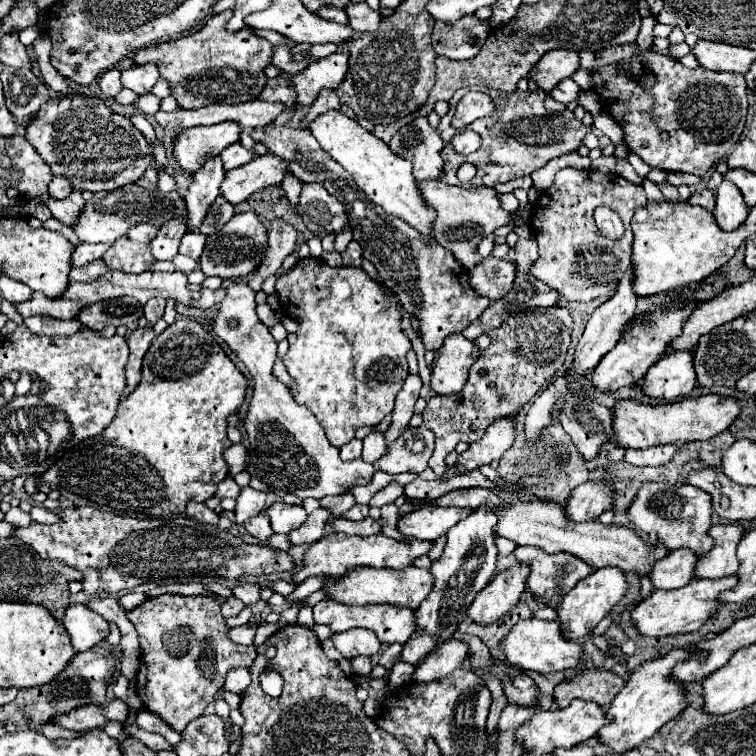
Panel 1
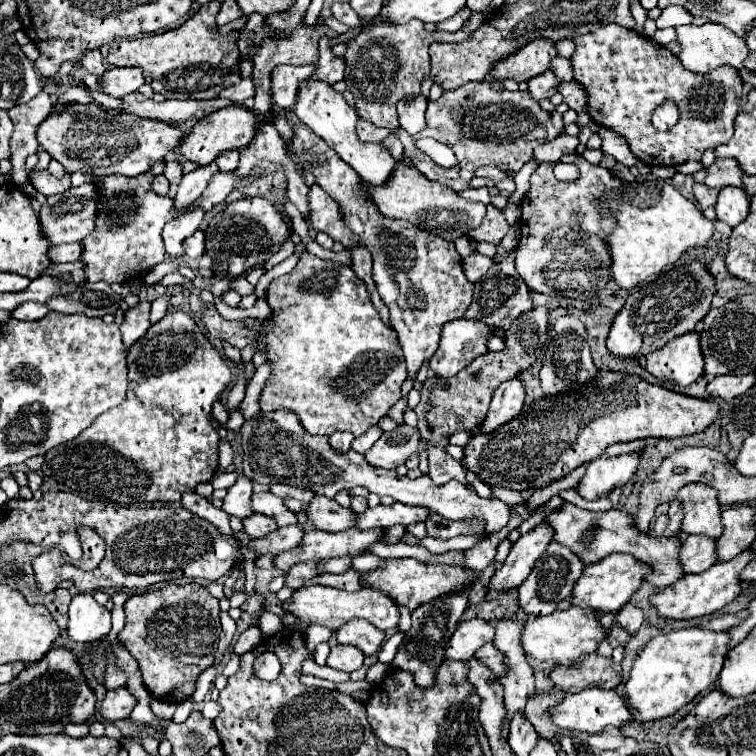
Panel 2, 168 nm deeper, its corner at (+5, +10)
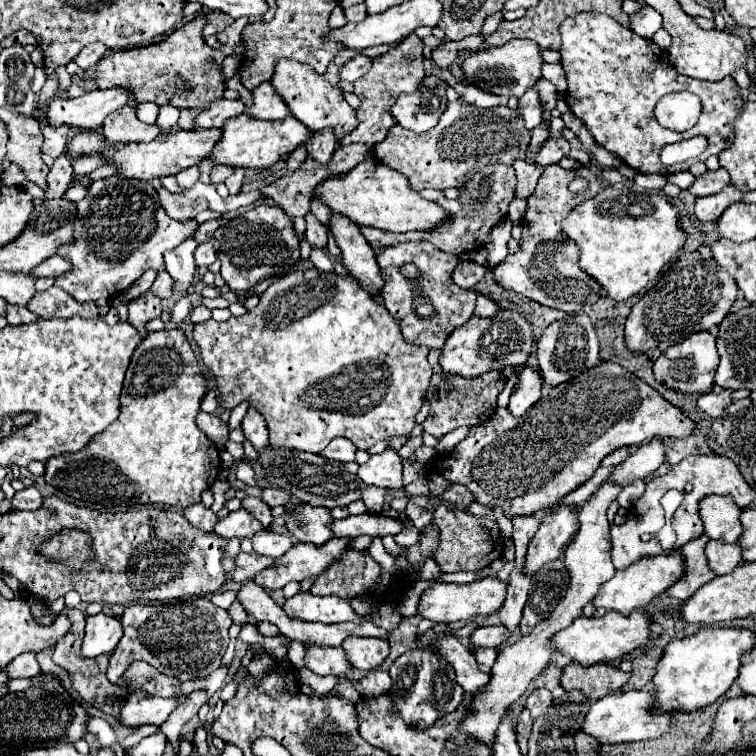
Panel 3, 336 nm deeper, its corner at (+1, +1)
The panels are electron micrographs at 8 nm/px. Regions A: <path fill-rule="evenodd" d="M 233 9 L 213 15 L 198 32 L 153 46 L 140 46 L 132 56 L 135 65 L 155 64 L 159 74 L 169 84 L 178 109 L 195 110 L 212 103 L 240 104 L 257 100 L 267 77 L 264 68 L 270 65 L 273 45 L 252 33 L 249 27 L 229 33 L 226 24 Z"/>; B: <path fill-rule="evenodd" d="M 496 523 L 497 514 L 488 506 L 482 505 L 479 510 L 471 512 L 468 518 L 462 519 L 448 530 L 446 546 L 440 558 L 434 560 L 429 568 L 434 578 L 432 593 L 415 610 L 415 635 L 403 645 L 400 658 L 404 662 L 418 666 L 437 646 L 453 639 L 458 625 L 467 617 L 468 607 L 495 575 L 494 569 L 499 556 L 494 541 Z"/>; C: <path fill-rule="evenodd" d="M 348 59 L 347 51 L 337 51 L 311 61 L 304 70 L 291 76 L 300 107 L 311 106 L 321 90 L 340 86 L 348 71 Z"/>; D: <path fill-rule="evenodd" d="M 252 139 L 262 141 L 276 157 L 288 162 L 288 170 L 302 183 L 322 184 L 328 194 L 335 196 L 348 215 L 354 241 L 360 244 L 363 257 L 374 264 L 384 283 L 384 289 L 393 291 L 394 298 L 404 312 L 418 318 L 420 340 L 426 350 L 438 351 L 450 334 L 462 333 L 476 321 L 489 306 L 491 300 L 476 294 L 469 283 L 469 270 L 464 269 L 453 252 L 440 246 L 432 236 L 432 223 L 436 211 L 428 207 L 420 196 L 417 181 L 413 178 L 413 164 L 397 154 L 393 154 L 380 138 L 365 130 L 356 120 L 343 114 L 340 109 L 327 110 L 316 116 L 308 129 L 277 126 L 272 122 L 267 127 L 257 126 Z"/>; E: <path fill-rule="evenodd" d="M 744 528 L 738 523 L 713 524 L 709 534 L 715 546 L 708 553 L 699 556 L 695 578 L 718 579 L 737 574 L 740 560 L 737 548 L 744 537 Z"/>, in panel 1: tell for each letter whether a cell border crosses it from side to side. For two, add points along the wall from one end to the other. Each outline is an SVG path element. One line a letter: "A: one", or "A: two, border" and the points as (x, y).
A: one
B: one
C: one
D: two, border (308, 128), (319, 145), (351, 175), (372, 201), (432, 239)
E: one

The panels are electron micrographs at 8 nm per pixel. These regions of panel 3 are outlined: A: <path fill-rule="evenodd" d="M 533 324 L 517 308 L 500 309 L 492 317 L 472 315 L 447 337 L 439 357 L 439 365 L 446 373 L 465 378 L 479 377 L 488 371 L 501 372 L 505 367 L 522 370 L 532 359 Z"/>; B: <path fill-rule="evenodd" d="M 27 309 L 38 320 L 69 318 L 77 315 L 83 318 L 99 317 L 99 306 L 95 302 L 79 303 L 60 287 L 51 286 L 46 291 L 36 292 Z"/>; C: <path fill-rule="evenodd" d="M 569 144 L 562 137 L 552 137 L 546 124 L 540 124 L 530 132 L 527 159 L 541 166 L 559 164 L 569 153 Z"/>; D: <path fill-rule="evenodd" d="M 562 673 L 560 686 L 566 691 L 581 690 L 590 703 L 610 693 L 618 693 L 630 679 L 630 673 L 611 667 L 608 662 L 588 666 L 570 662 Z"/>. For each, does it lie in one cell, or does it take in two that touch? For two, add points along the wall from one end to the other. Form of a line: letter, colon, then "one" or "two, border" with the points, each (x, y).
A: one
B: one
C: two, border (550, 135), (540, 145), (534, 156), (534, 162)
D: one

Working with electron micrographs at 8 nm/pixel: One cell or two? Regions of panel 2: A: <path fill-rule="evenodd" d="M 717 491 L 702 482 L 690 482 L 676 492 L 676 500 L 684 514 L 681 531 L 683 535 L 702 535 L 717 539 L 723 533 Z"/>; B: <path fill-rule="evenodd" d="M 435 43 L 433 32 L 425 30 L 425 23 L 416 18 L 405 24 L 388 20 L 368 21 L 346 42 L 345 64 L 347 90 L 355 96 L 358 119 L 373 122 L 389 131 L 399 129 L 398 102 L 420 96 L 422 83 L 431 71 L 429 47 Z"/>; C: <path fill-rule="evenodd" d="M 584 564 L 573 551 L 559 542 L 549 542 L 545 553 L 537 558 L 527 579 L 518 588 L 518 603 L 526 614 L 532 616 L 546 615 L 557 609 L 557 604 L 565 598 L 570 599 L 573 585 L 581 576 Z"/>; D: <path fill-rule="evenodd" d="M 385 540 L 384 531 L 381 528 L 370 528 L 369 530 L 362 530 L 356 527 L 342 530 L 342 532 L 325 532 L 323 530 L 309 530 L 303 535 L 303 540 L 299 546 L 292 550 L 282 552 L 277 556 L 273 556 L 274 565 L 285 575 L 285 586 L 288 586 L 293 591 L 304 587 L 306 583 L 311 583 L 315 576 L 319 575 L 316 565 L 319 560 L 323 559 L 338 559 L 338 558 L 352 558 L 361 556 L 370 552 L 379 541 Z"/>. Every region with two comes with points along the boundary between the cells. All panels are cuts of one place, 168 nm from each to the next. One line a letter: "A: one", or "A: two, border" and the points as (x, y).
A: one
B: one
C: one
D: two, border (317, 561), (310, 560), (308, 562), (295, 563), (285, 572)

